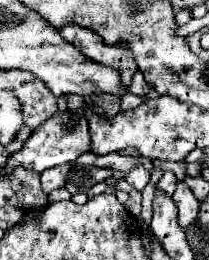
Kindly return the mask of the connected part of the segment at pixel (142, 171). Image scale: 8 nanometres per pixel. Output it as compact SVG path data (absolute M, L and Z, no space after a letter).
M141 165L141 167L135 167L135 169L131 169L127 175L125 175L125 181L129 183L129 185L133 185L137 191L143 191L145 189L145 185L149 183L149 171Z

